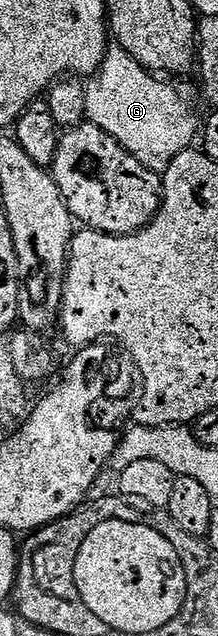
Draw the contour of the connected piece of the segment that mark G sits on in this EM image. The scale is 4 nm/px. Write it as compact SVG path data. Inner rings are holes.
M116 44L110 45L105 51L105 59L101 61L101 66L98 67L93 74L88 75L87 81L85 82L85 116L88 121L92 122L93 125L98 126L103 132L107 132L107 136L114 138L121 147L123 147L128 154L135 156L140 160L143 165L148 166L149 169L158 172L164 171L166 166L171 164L171 160L175 160L175 156L179 156L179 152L190 149L194 145L193 137L198 137L199 134L199 118L193 115L193 110L189 107L189 102L172 86L169 82L164 82L164 77L158 76L156 73L150 72L145 67L140 66L132 56L128 54L121 46Z

